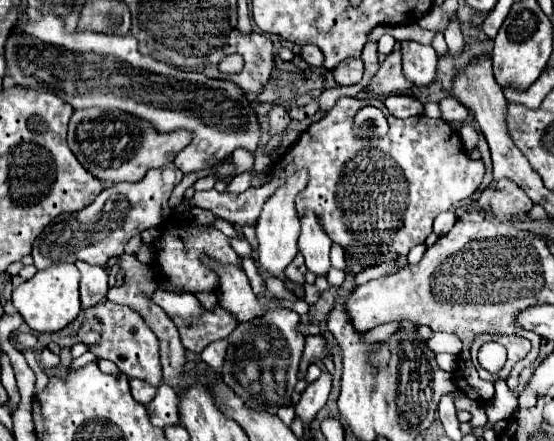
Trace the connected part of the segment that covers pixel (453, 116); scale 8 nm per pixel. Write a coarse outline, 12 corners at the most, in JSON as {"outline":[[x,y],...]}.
{"outline":[[453,97],[439,101],[441,119],[463,123],[469,115],[467,107]]}

